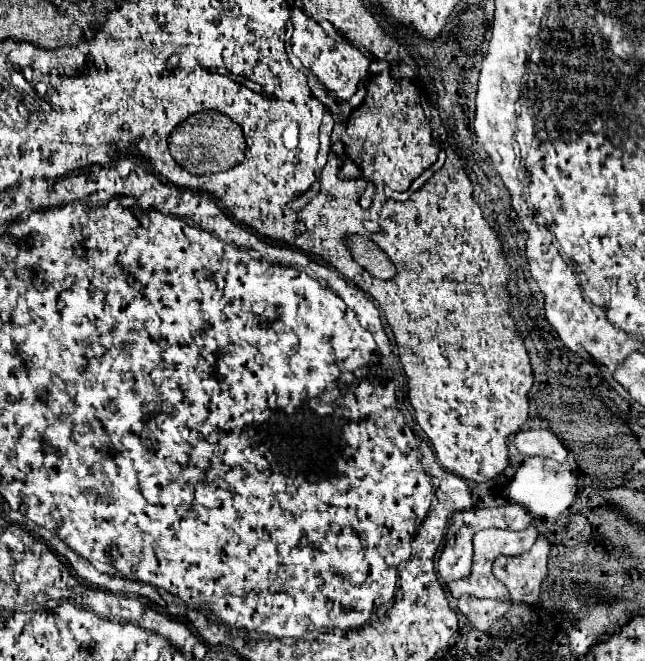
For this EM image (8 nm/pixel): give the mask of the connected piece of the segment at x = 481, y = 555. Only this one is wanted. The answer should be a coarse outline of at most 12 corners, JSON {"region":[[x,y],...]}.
{"region":[[480,530],[470,576],[492,576],[498,554],[528,550],[538,530]]}

